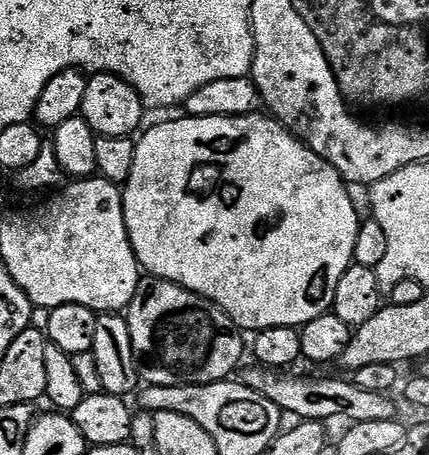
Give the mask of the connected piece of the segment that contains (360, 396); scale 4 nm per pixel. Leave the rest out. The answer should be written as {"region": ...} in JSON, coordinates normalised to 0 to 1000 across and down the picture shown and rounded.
{"region":[[[587,804],[590,809],[580,809],[573,813],[571,820],[564,815],[557,826],[559,842],[573,844],[578,853],[585,857],[594,857],[604,866],[613,866],[618,873],[625,875],[632,884],[641,884],[641,892],[655,899],[657,908],[671,910],[674,905],[690,919],[695,925],[704,923],[746,923],[751,927],[769,927],[767,923],[776,923],[783,914],[804,914],[814,912],[811,919],[821,930],[834,932],[837,927],[902,927],[904,923],[923,923],[928,921],[930,908],[925,908],[925,888],[914,877],[918,875],[914,868],[900,866],[895,862],[858,862],[855,857],[837,857],[828,851],[811,833],[804,835],[718,835],[711,826],[674,826],[683,822],[667,822],[662,815],[655,813],[639,813],[634,809],[611,809],[606,804]]]}

